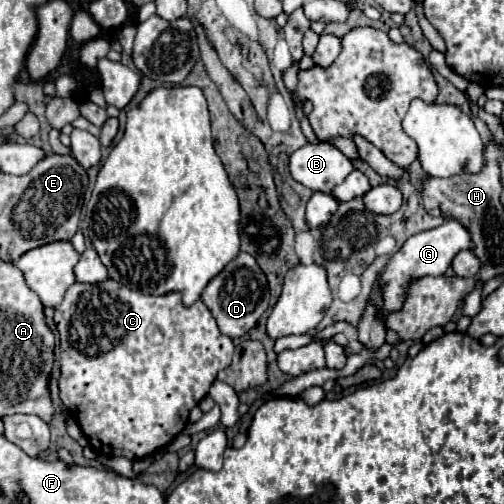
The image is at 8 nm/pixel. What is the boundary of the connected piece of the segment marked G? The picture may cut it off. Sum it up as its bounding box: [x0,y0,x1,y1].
[378,219,474,317]

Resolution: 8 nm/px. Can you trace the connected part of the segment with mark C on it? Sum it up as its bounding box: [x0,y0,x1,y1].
[54,279,234,461]

